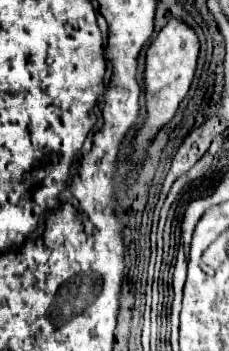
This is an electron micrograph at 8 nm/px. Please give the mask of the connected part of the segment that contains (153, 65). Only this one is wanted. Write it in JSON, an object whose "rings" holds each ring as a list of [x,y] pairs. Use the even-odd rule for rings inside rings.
{"rings":[[[170,18],[168,24],[158,32],[156,40],[150,44],[146,52],[146,70],[144,70],[144,82],[146,82],[146,110],[148,118],[144,126],[138,130],[134,138],[134,160],[140,166],[142,154],[154,134],[172,120],[172,116],[178,110],[178,104],[184,100],[184,96],[190,90],[190,84],[194,80],[196,64],[198,64],[198,54],[200,54],[200,40],[196,32],[180,18]]]}

